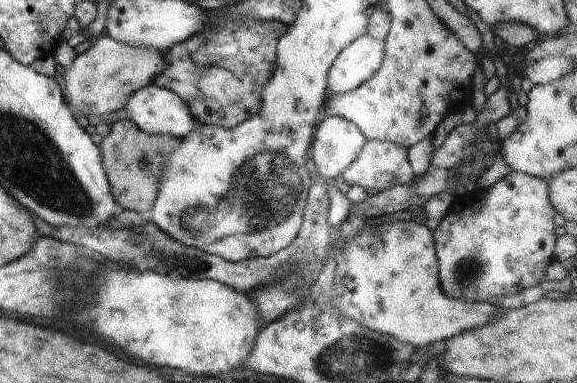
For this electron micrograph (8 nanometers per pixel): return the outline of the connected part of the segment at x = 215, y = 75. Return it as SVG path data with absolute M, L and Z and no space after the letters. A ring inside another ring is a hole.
M213 18L200 35L193 35L188 41L177 43L163 53L168 69L157 75L152 85L179 95L198 124L232 129L261 111L262 90L275 70L277 43L286 33L286 28L279 22ZM196 59L200 59L198 63L202 65L196 65Z

